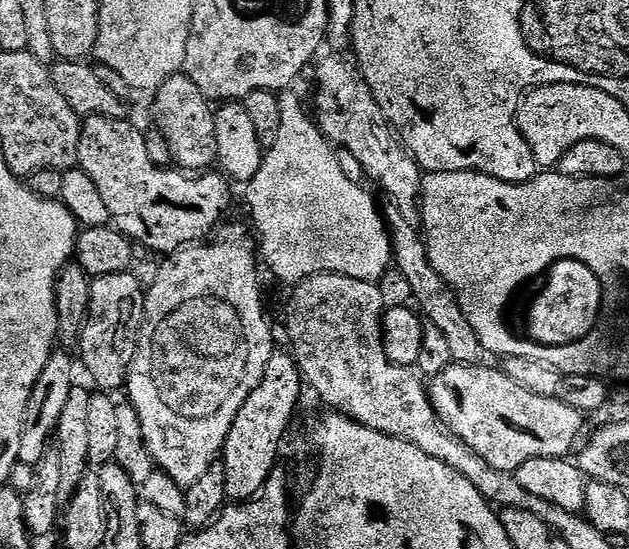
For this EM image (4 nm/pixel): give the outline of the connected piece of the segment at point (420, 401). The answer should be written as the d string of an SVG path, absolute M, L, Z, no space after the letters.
M320 272L317 276L308 276L301 280L299 284L291 289L292 301L288 304L288 340L292 343L290 347L291 355L296 357L296 365L300 368L300 375L310 387L316 391L316 396L331 411L340 412L343 416L349 416L352 420L356 420L362 426L366 426L370 430L378 430L387 436L393 436L399 440L408 440L414 446L418 446L426 454L430 454L430 458L438 458L442 462L446 462L454 470L458 470L465 478L473 482L479 481L480 468L482 469L482 461L480 455L473 448L464 444L459 435L453 434L442 423L441 417L438 415L437 409L433 407L432 398L426 384L423 384L412 368L403 368L394 362L388 360L388 355L384 349L384 314L385 306L382 302L382 294L380 293L379 283L371 280L359 280L358 278L350 278L343 276L337 272Z

